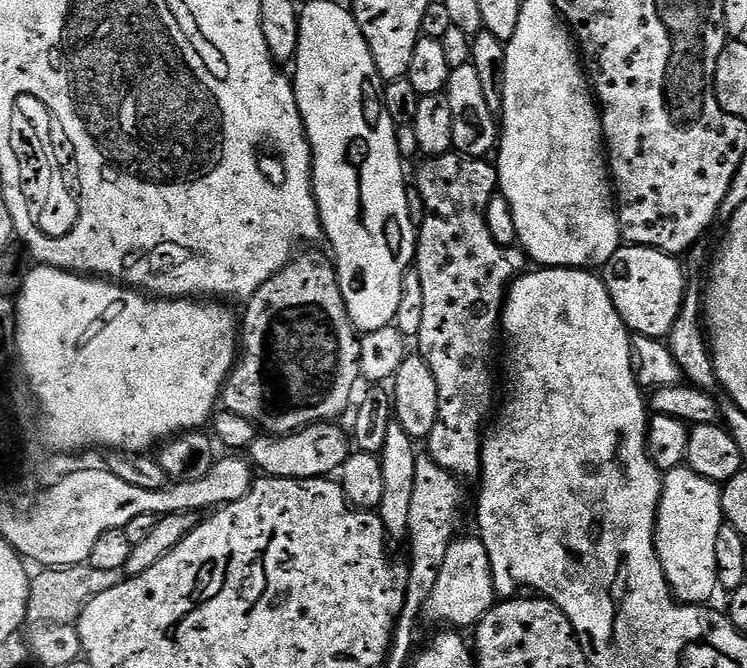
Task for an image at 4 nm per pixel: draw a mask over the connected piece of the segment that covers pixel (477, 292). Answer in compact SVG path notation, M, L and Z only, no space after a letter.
M453 150L444 156L434 156L423 161L424 165L416 172L416 188L424 199L424 221L419 221L418 235L416 238L416 259L414 261L414 276L420 279L420 348L418 355L430 366L430 374L434 374L434 382L438 382L438 410L440 419L437 420L434 430L428 435L426 447L427 455L442 470L459 478L461 481L475 481L480 474L480 446L482 443L482 428L480 423L488 416L488 407L492 404L492 355L496 352L496 336L498 340L498 325L504 311L504 302L508 298L508 290L512 281L517 276L524 275L526 271L526 257L519 247L500 248L498 241L492 237L492 228L488 225L488 207L492 204L492 195L495 197L498 192L498 177L495 163L479 156L461 156Z

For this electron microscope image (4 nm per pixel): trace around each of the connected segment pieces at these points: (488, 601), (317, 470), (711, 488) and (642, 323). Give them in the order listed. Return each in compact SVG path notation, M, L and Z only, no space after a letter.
M478 536L472 538L453 539L446 550L445 561L438 572L438 579L434 582L434 589L427 599L425 619L438 622L440 626L450 628L473 627L492 609L497 601L496 587L493 582L493 572L490 558L486 553L485 544Z
M336 422L311 424L300 432L292 432L288 436L271 434L257 435L248 449L247 459L257 473L274 480L313 480L319 476L328 478L339 473L340 467L348 461L350 455L350 436L340 429Z
M681 466L663 473L660 485L660 505L656 511L656 553L664 571L664 577L672 588L672 595L682 604L707 605L718 592L714 549L717 548L719 528L726 524L722 510L722 488L717 481L702 478L694 470Z
M622 246L603 265L602 279L622 322L628 328L629 333L637 336L667 337L672 331L674 322L684 305L684 268L679 264L675 255L659 252L657 248L637 248L635 246Z

